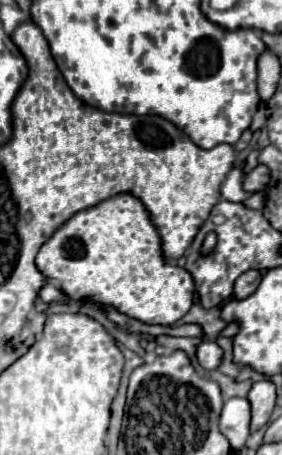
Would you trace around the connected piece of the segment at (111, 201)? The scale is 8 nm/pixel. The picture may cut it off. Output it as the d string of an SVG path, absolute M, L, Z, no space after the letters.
M124 192L116 194L104 202L98 202L86 210L76 212L70 220L66 220L40 248L36 256L38 270L48 280L58 280L60 290L66 296L66 304L70 308L82 308L86 304L94 304L104 310L108 306L116 308L120 314L136 318L146 324L162 324L170 326L178 322L194 302L194 280L186 268L176 266L166 260L162 254L162 240L152 224L150 212L142 204L140 198Z

